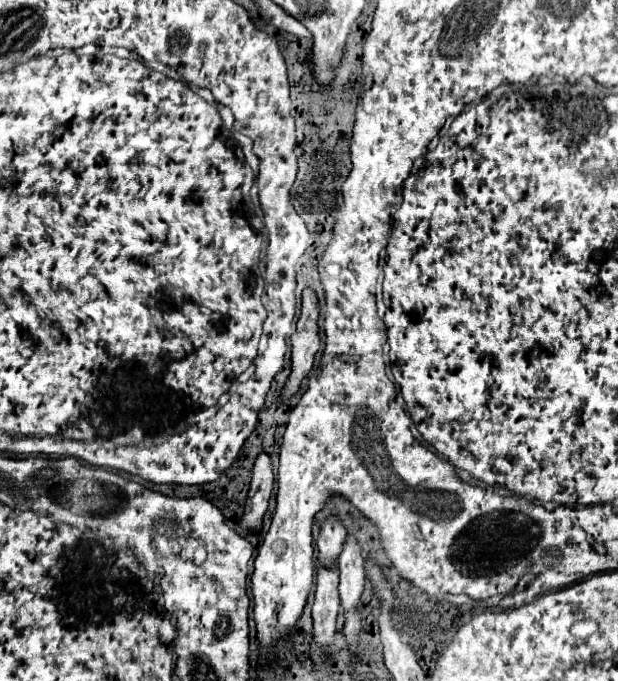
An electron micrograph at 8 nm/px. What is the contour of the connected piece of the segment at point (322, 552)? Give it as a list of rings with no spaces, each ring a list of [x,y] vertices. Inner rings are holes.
[[[336,516],[328,518],[322,524],[320,536],[316,540],[316,544],[318,544],[318,562],[326,568],[336,566],[338,556],[340,556],[342,546],[344,546],[344,540],[346,540],[346,530],[342,528],[340,520]]]

